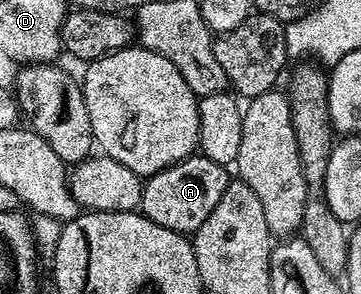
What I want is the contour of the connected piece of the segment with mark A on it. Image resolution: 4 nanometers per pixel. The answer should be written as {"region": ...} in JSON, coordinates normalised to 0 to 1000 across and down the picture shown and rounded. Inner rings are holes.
{"region":[[[557,527],[515,534],[499,554],[402,605],[388,721],[421,745],[421,759],[443,759],[443,772],[532,799],[560,769],[565,745],[587,731],[598,690],[609,690],[637,629],[643,602],[626,588],[634,588],[629,565],[587,554],[587,541]]]}

